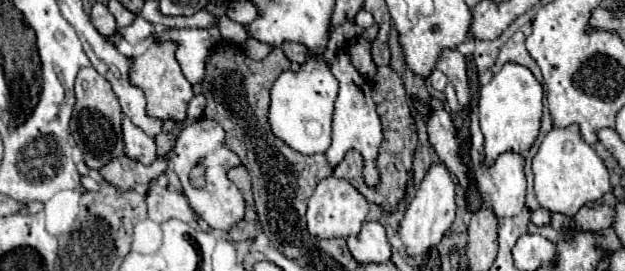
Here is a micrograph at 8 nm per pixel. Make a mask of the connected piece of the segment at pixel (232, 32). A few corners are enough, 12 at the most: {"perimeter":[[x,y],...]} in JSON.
{"perimeter":[[221,17],[221,35],[241,45],[249,37],[245,25]]}

